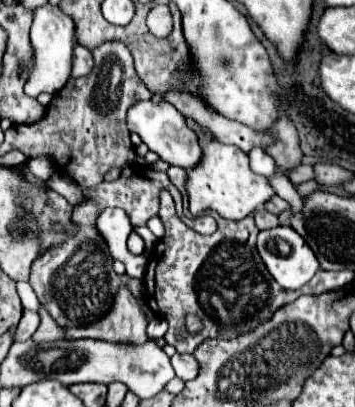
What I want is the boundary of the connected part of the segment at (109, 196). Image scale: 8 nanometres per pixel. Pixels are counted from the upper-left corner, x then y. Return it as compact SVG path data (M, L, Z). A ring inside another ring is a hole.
M127 165L117 181L111 181L111 183L103 181L101 185L97 185L97 187L93 187L93 189L85 189L85 187L73 183L71 177L67 177L65 173L55 173L55 175L47 181L47 187L53 189L53 191L57 191L59 195L63 195L71 205L79 205L79 203L85 203L85 201L93 201L99 209L119 207L119 209L123 209L123 211L127 213L127 217L129 217L129 221L131 221L133 227L145 225L151 217L157 215L157 211L159 211L159 191L165 187L165 189L169 189L174 199L177 215L181 217L182 221L187 223L187 227L191 227L191 229L195 229L197 233L203 233L203 235L211 235L211 233L217 229L217 223L215 223L215 219L213 219L211 215L201 215L200 217L192 219L186 218L183 214L182 195L172 183L169 183L167 173L143 169L143 167L137 167L137 165Z

